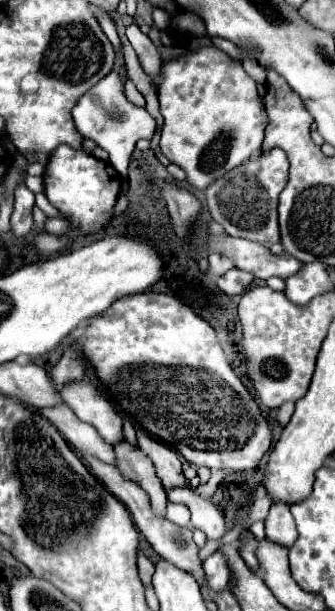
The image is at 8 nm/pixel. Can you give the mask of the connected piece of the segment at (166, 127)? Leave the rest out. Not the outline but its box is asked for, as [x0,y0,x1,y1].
[157,45,267,189]

